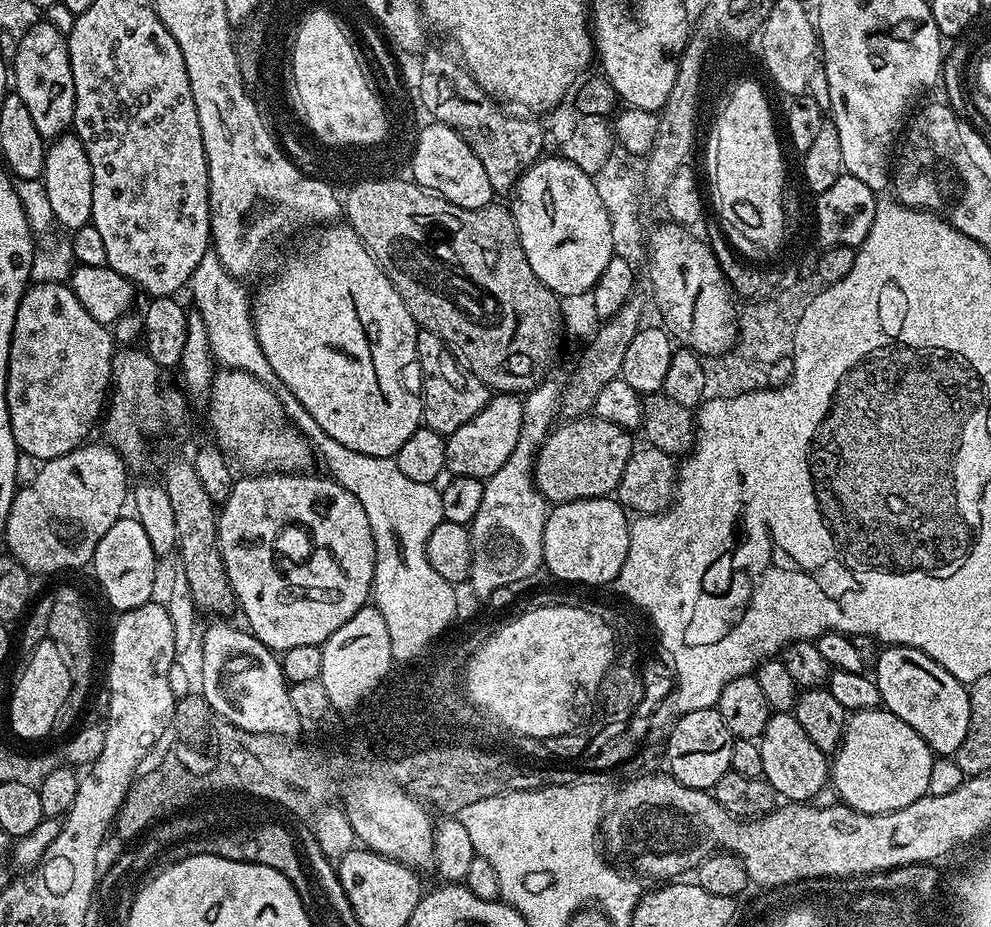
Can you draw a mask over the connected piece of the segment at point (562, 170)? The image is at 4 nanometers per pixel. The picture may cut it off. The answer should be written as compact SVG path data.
M545 155L524 171L511 197L510 211L534 274L557 297L580 298L576 296L591 293L606 262L613 258L611 222L591 175L564 156L553 155Z

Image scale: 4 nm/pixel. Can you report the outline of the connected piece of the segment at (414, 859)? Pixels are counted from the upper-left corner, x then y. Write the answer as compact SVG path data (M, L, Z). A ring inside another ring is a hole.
M360 781L359 787L342 799L342 804L350 826L354 826L356 839L363 847L397 860L408 868L432 868L436 833L433 813L411 792L389 783Z

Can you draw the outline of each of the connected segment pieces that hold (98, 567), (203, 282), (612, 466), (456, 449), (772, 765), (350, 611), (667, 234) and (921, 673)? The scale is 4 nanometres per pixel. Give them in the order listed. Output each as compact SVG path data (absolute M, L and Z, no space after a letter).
M121 518L102 534L98 546L92 555L91 571L96 571L96 580L108 599L108 604L116 608L117 613L129 612L153 599L152 591L156 588L158 578L158 558L142 530L139 519Z
M210 250L202 258L202 262L198 262L198 266L194 270L190 281L190 289L192 288L192 300L195 311L202 314L202 320L206 322L206 334L210 334L210 346L215 354L217 361L224 368L240 368L243 372L250 372L252 375L265 382L273 379L272 367L270 362L266 362L266 354L262 354L262 346L256 337L254 330L254 322L252 321L252 301L250 292L243 288L241 281L235 276L231 276L222 266L222 262L218 258L218 254L214 250Z
M595 414L565 419L562 424L561 428L556 426L549 431L536 452L536 489L552 506L599 496L611 497L622 478L622 470L626 470L626 462L632 457L633 433Z
M496 394L466 426L458 426L458 430L447 433L444 445L446 446L445 469L452 476L465 476L466 478L478 478L487 480L493 476L514 454L514 446L518 446L518 438L522 430L523 399L516 394Z
M772 712L766 722L766 730L763 736L759 737L758 743L762 750L763 779L768 781L777 797L788 802L812 802L817 799L815 796L823 790L824 784L826 788L830 780L829 757L822 750L818 750L818 746L814 746L814 742L810 742L810 738L806 738L806 730L802 730L802 726L798 726L792 712Z
M265 472L263 474L248 474L237 479L232 485L230 494L222 501L216 517L216 529L218 530L217 542L220 544L222 562L226 566L226 574L230 578L230 586L236 595L236 603L239 611L244 611L248 619L247 627L252 635L258 637L268 648L277 654L282 654L294 646L320 646L324 641L338 630L358 610L369 603L372 594L372 579L374 578L374 566L376 565L376 547L374 546L374 534L370 530L370 518L366 518L366 510L362 510L362 502L350 490L346 490L340 483L327 475L312 476L303 472Z
M665 223L665 228L656 228L646 236L646 269L648 280L652 283L652 296L660 307L663 327L683 345L701 358L721 355L731 348L738 339L738 305L737 297L728 287L726 278L718 266L718 258L710 250L707 239L695 236L695 231L685 225Z
M894 644L883 651L877 655L874 665L874 679L883 707L913 728L936 756L955 757L970 726L970 698L966 685L954 678L946 666L938 666L934 658L922 654L922 650Z

